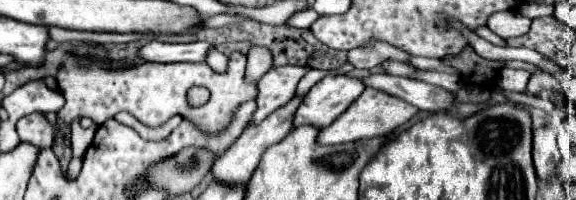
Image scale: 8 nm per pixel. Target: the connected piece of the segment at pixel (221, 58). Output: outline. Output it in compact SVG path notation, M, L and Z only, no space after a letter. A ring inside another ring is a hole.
M213 50L211 56L207 56L207 64L209 64L215 72L225 72L225 70L227 70L227 56L221 54L219 50Z

